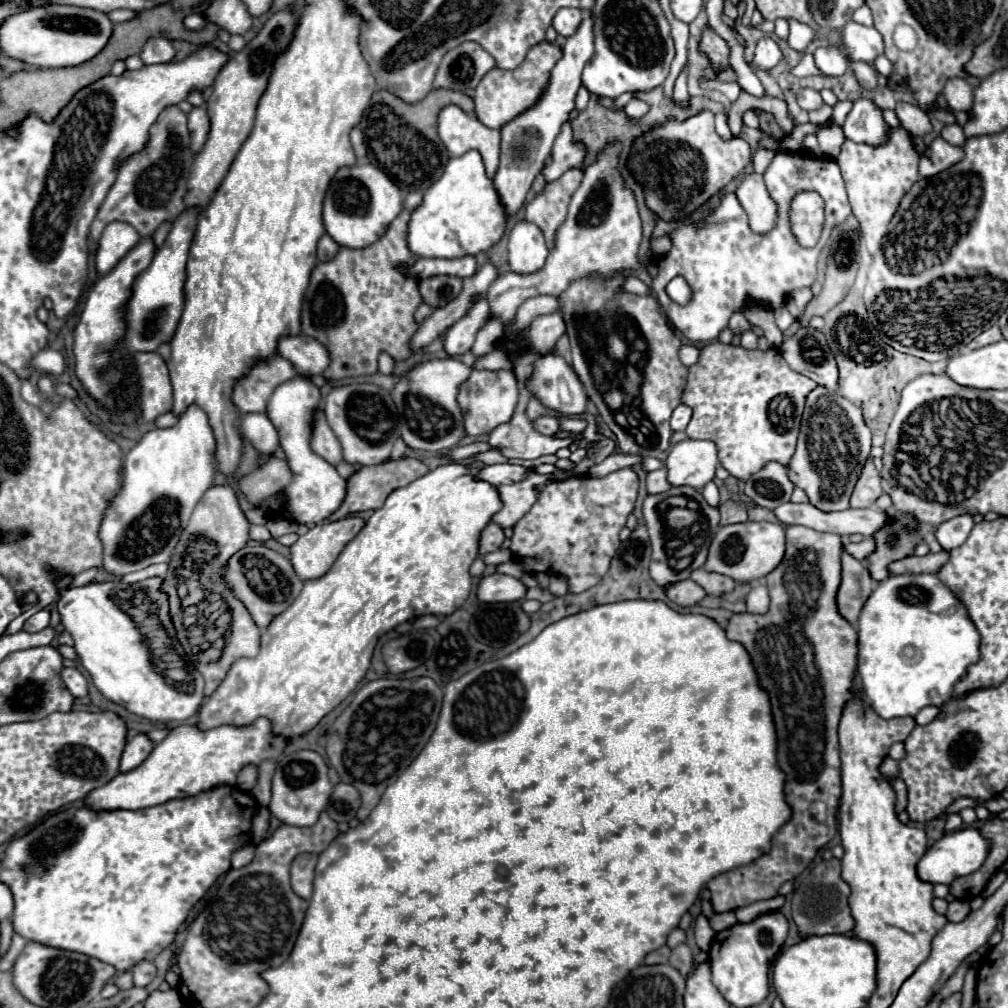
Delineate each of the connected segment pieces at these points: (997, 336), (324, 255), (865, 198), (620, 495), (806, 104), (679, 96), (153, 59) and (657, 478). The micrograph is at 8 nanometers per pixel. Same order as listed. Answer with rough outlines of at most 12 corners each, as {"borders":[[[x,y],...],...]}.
{"borders":[[[992,325],[974,341],[968,343],[970,349],[978,349],[1002,339],[998,325]],[[322,235],[318,241],[318,261],[330,261],[340,245]],[[908,131],[844,141],[840,165],[870,253],[918,181]],[[638,475],[552,481],[514,525],[528,573],[594,587]],[[802,89],[798,105],[806,111],[820,109],[824,105],[818,91]],[[682,67],[674,83],[674,99],[688,105],[686,77],[688,67]],[[168,39],[146,41],[140,59],[146,65],[168,63],[174,49]],[[666,469],[648,473],[648,493],[666,493],[672,487]]]}

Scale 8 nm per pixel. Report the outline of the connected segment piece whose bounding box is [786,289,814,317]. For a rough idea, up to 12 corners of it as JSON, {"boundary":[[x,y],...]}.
{"boundary":[[798,289],[788,297],[786,307],[794,317],[804,311],[814,295],[810,289]]}

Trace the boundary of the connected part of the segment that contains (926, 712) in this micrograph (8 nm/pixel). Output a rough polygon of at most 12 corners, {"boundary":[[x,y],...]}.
{"boundary":[[924,707],[916,713],[918,725],[928,725],[936,715],[938,707]]}

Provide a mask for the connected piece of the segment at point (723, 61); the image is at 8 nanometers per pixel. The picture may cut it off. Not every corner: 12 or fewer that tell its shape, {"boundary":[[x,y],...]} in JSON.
{"boundary":[[710,27],[700,49],[714,69],[728,67],[728,45]]}

